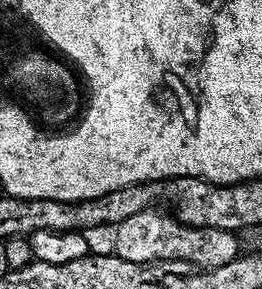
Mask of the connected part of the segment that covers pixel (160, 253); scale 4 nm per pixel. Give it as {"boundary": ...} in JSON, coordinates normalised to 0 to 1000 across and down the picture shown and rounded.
{"boundary":[[[573,723],[515,737],[515,751],[485,751],[485,765],[443,775],[435,799],[447,803],[431,813],[427,879],[450,882],[469,903],[504,910],[615,910],[630,896],[679,896],[702,910],[737,913],[740,927],[794,931],[866,917],[912,879],[908,817],[893,803],[851,792],[790,792],[786,785],[718,785],[714,775],[683,768],[672,744],[630,723]]]}

